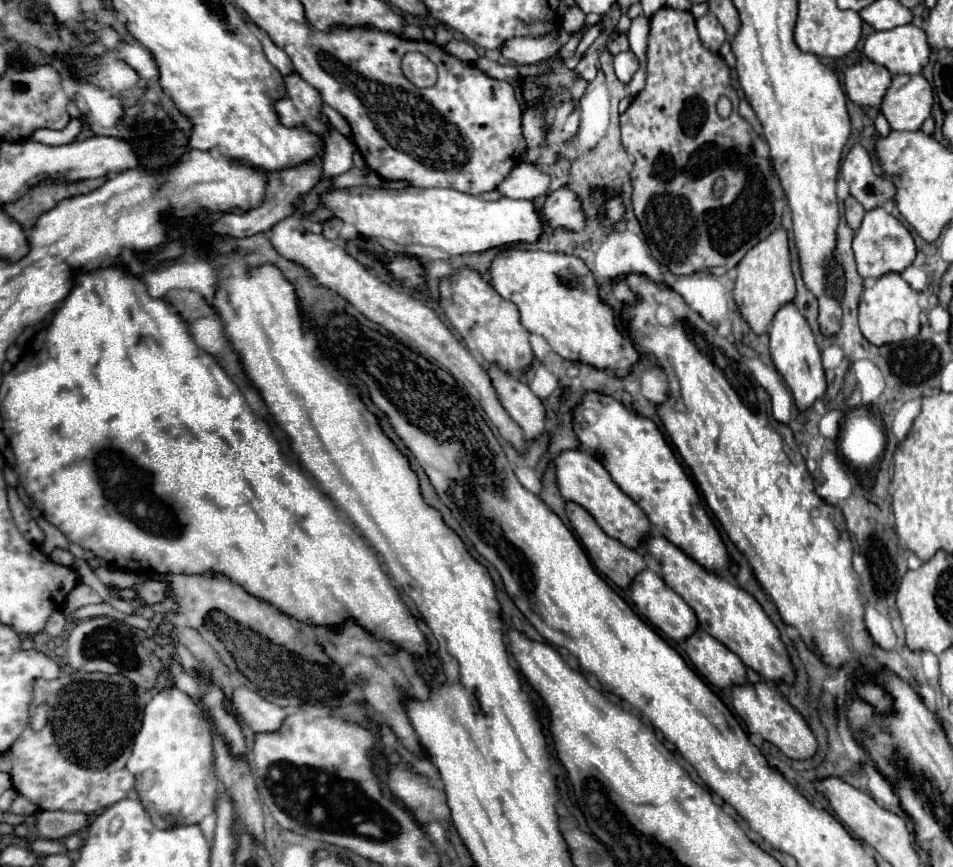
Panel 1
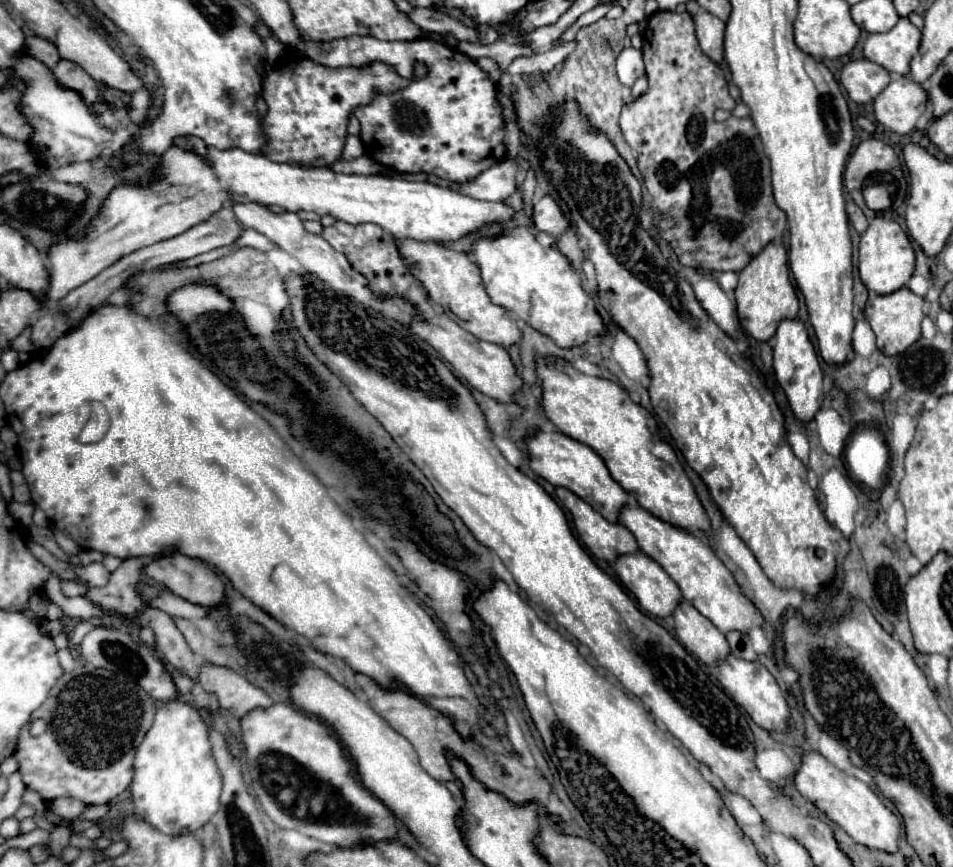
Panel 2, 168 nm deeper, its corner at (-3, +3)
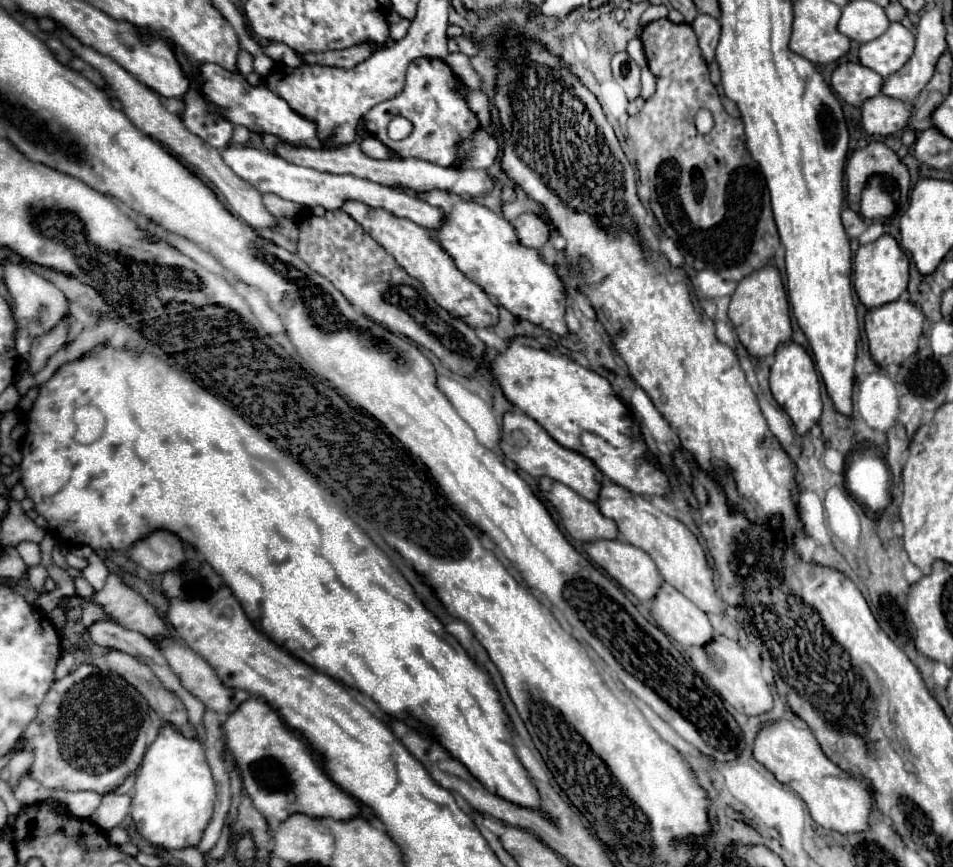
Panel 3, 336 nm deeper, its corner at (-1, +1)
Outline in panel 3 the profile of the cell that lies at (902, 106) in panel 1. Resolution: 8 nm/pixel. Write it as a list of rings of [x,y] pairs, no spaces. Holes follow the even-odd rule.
[[[877,94],[861,106],[861,126],[869,134],[889,136],[905,130],[909,126],[911,110],[901,104],[901,100],[893,100],[891,96]]]

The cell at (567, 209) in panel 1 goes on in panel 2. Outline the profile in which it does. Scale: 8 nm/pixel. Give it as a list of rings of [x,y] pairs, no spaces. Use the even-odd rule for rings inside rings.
[[[543,196],[533,206],[533,224],[537,230],[549,232],[553,236],[561,236],[569,228],[569,222],[565,220],[561,208],[551,196]]]

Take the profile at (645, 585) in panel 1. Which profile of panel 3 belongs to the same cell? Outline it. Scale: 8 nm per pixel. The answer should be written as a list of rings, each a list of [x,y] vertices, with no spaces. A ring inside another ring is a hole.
[[[599,540],[591,544],[583,544],[583,548],[597,566],[601,566],[609,576],[613,576],[625,590],[629,590],[641,602],[649,602],[653,600],[653,596],[657,596],[657,588],[661,588],[663,580],[653,560],[645,552],[641,552],[641,548],[623,540]]]

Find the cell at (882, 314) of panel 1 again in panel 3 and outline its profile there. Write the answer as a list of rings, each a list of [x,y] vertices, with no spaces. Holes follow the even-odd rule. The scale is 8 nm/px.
[[[895,300],[895,302],[883,304],[883,306],[871,308],[865,314],[865,334],[869,340],[871,358],[881,368],[885,368],[889,364],[901,364],[903,360],[907,360],[911,354],[917,352],[917,342],[923,334],[923,322],[925,322],[925,316],[913,302]]]

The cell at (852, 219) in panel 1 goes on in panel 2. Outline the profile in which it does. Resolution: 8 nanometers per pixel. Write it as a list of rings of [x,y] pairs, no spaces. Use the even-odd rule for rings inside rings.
[[[849,202],[847,204],[847,216],[849,216],[849,222],[851,222],[851,226],[859,232],[859,234],[863,234],[865,230],[867,230],[867,226],[869,226],[869,222],[867,222],[867,218],[865,218],[865,214],[853,204],[853,202]]]

